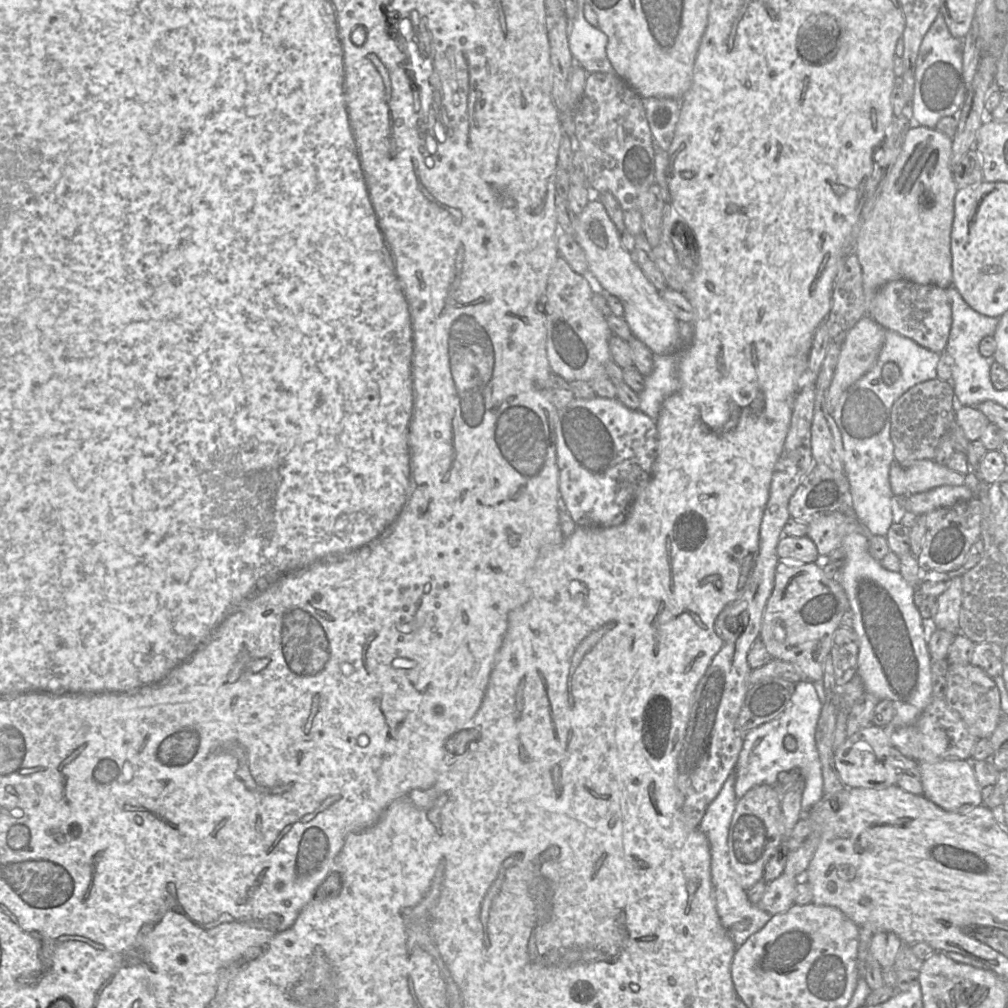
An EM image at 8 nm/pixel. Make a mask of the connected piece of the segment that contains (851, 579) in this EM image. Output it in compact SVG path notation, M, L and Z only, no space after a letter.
M865 530L846 535L842 546L847 554L847 562L840 568L839 582L848 598L850 609L854 614L853 630L859 639L857 674L865 687L865 693L871 693L878 699L890 700L895 714L892 727L904 727L914 724L933 698L931 663L932 659L927 645L929 625L921 617L914 603L916 589L900 574L885 569L869 553L869 536Z

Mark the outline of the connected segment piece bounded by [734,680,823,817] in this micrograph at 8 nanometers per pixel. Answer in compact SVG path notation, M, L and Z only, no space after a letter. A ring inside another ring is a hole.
M803 680L796 683L791 700L781 715L744 734L743 746L734 769L737 800L755 786L762 784L775 786L778 783L778 774L791 770L798 770L805 781L801 800L801 817L823 798L822 766L815 741L821 709L822 703L812 682ZM786 736L792 736L796 740L795 751L785 749Z

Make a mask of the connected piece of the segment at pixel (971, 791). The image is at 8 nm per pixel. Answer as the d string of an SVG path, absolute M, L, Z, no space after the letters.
M946 759L934 763L920 762L924 796L949 812L959 812L983 805L971 760Z

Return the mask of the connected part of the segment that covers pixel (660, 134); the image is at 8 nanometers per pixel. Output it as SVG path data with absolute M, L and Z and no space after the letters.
M665 97L641 99L654 141L667 152L679 120L679 100Z

